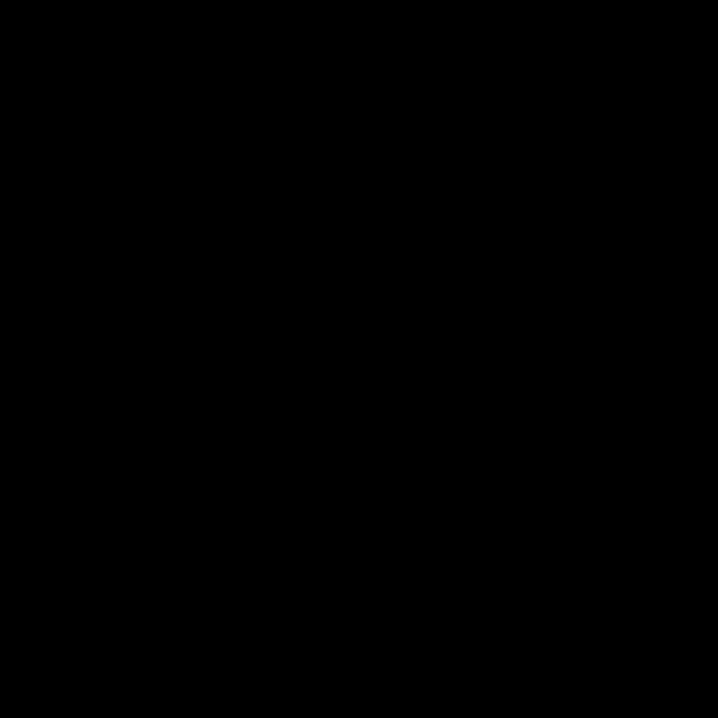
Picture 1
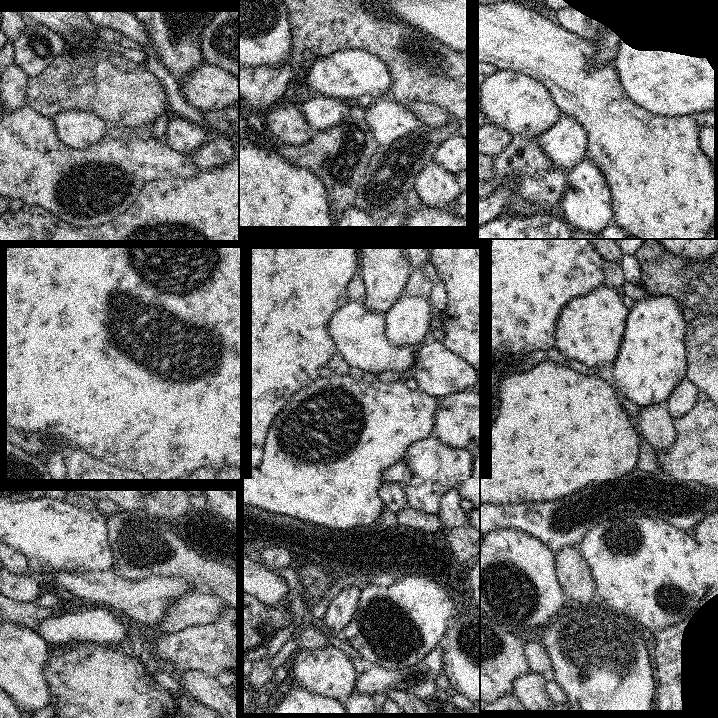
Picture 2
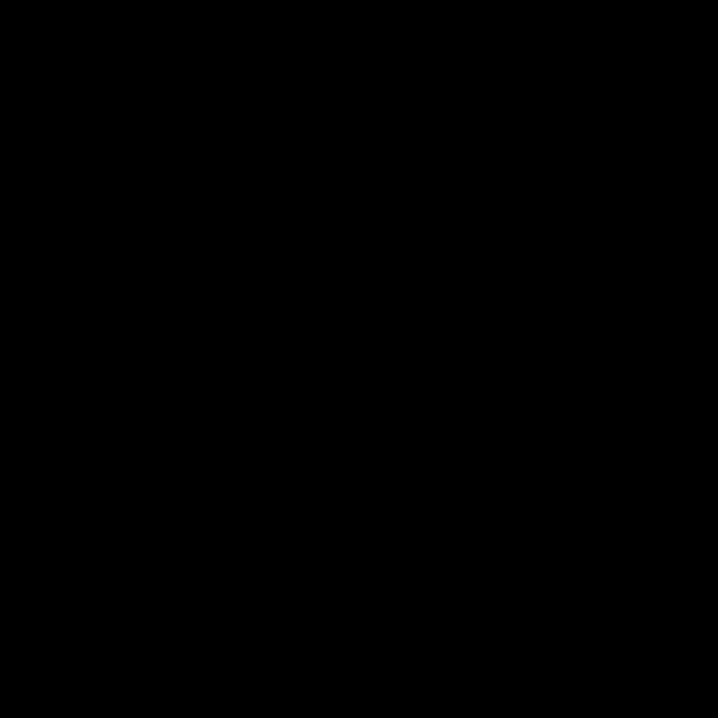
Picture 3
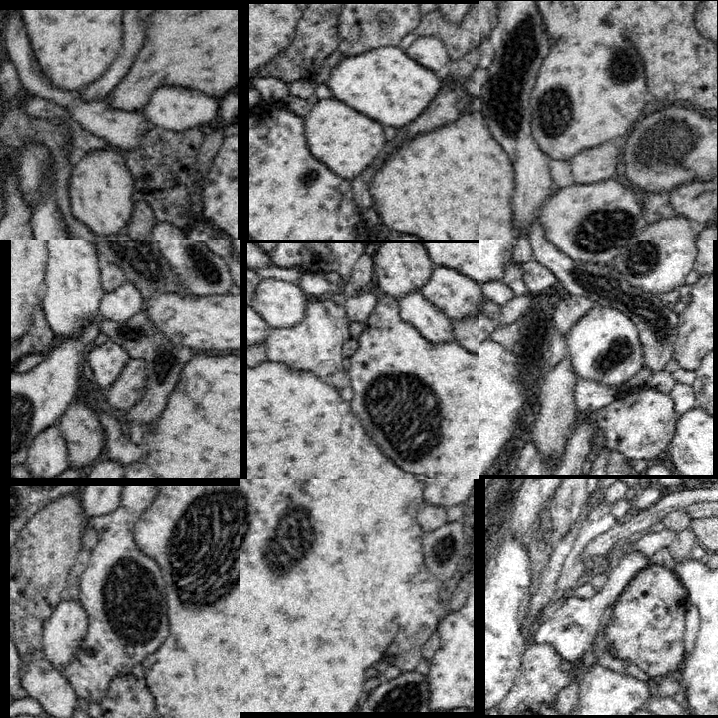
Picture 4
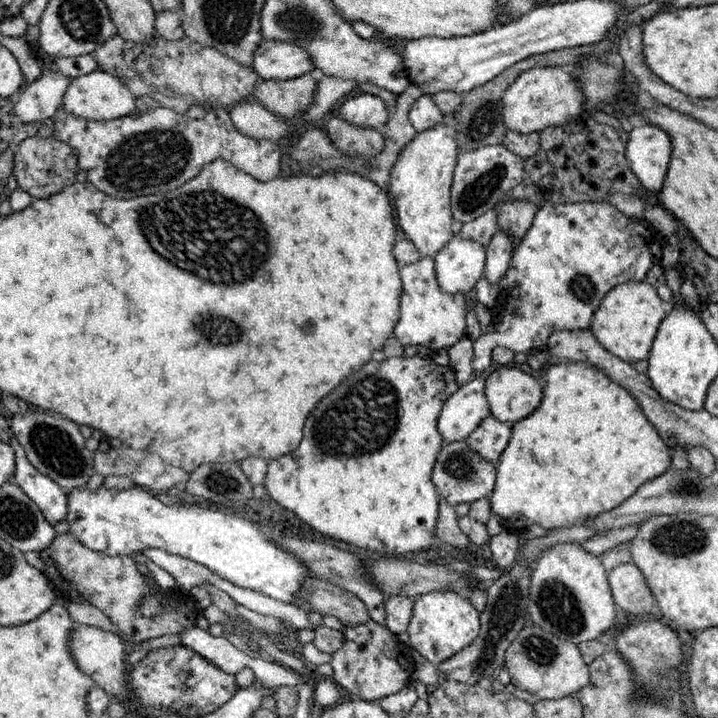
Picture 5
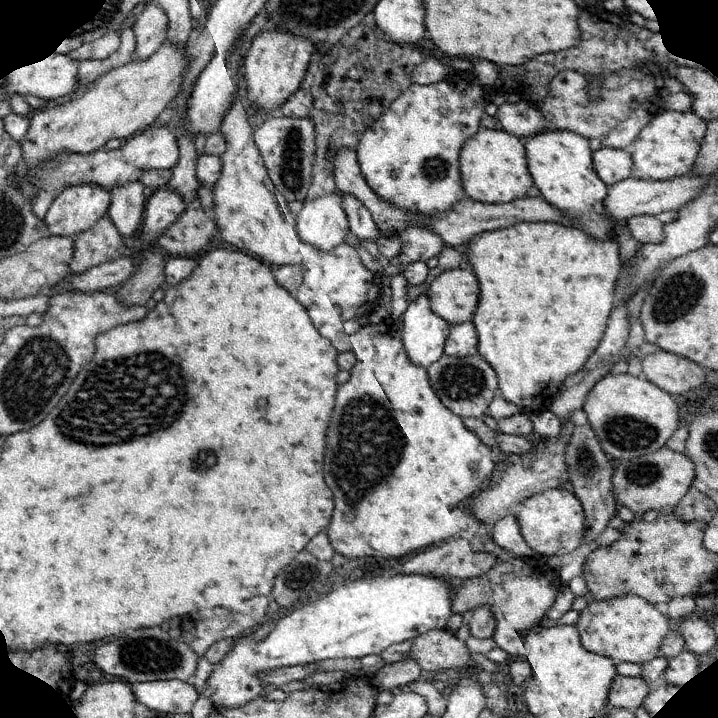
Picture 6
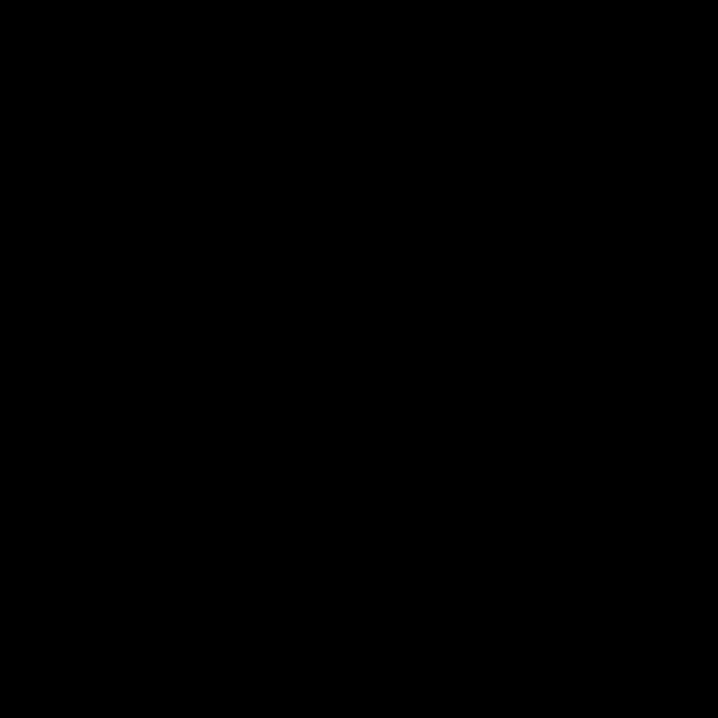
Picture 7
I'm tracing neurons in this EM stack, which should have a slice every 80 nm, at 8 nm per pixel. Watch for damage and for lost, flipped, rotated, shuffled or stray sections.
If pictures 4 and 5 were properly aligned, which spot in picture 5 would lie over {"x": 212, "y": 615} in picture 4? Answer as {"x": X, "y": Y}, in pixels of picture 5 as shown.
{"x": 141, "y": 242}

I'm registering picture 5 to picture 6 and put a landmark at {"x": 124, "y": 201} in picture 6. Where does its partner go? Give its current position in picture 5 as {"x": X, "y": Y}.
{"x": 332, "y": 83}

